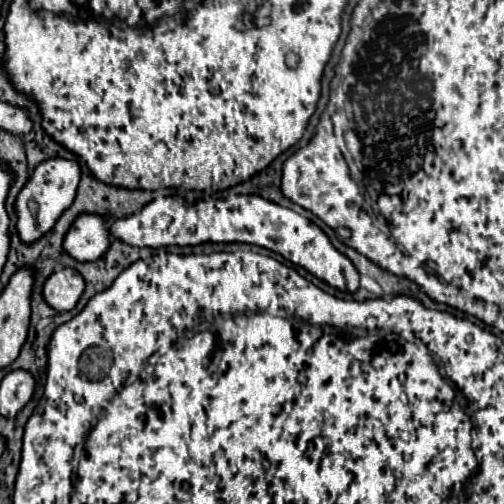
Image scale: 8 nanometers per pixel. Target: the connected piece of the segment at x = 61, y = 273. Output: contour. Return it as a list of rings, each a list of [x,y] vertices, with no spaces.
[[[63,268],[53,272],[43,284],[43,298],[45,302],[57,310],[73,310],[85,290],[85,280],[73,268]]]

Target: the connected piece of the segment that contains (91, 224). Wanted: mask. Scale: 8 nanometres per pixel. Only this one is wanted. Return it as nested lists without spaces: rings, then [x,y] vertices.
[[[95,214],[79,216],[63,240],[63,250],[77,262],[99,260],[109,248],[107,222]]]

